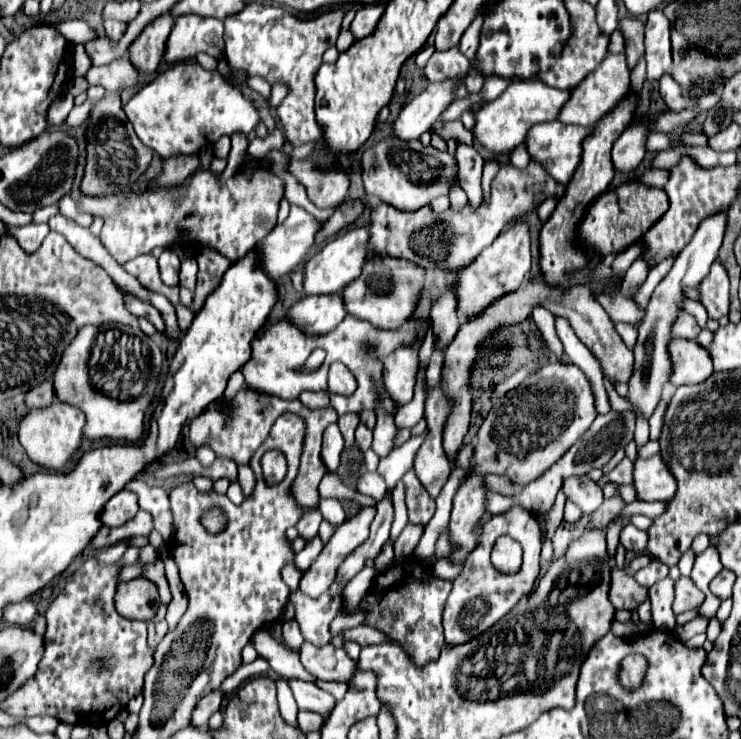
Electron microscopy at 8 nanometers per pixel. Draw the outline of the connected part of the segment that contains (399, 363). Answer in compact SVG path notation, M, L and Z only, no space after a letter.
M417 346L413 348L399 348L391 358L393 362L385 362L383 366L383 378L385 378L385 386L389 388L389 394L393 396L393 400L397 400L399 406L403 406L405 402L409 402L413 398L413 388L415 388L415 378L417 378L417 368L419 368L419 360L417 360Z

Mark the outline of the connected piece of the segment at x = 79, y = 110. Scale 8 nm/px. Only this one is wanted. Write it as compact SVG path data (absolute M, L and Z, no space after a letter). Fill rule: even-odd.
M83 102L81 106L75 106L75 108L71 110L71 114L67 116L65 124L67 124L69 128L81 126L81 124L83 124L83 122L89 118L89 112L91 112L91 108L93 108L93 104L91 104L91 102Z

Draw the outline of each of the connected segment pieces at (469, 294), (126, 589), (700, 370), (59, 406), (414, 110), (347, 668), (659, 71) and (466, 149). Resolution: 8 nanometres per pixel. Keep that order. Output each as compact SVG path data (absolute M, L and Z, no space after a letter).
M519 220L511 228L501 232L497 236L497 240L475 258L473 264L463 268L463 272L459 276L459 286L457 286L457 300L459 300L457 308L461 310L463 318L477 316L477 312L481 312L481 308L485 308L485 304L491 304L493 300L501 298L503 294L515 292L523 284L529 270L531 270L529 224L525 220Z
M147 578L123 582L117 588L117 612L131 620L151 620L161 604L157 584Z
M675 338L669 344L673 356L673 380L671 384L699 384L713 374L713 360L707 348L699 346L695 340Z
M53 402L49 408L41 410L29 410L29 414L23 418L19 426L19 442L27 450L29 458L47 468L47 470L63 470L71 456L81 448L83 442L83 426L85 426L85 414L69 404Z
M453 82L429 84L421 96L409 100L391 126L391 136L399 140L419 138L431 128L439 114L453 102Z
M305 642L299 658L303 666L315 674L319 680L339 680L347 682L357 672L357 662L345 654L343 648L335 648L333 644L325 644L321 648Z
M661 10L649 12L645 24L645 58L647 58L647 80L651 82L657 82L671 68L669 20Z
M463 142L457 144L455 150L459 168L461 168L461 180L463 180L463 190L465 191L470 206L475 210L483 200L481 189L481 172L483 172L483 158L477 154L473 146L467 146Z

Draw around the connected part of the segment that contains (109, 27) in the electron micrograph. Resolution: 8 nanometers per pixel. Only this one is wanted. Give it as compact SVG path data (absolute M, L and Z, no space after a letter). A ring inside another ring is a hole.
M105 20L103 24L105 24L107 38L111 38L113 42L117 42L117 40L119 40L119 38L125 34L125 30L127 30L127 24L117 22L117 20Z

